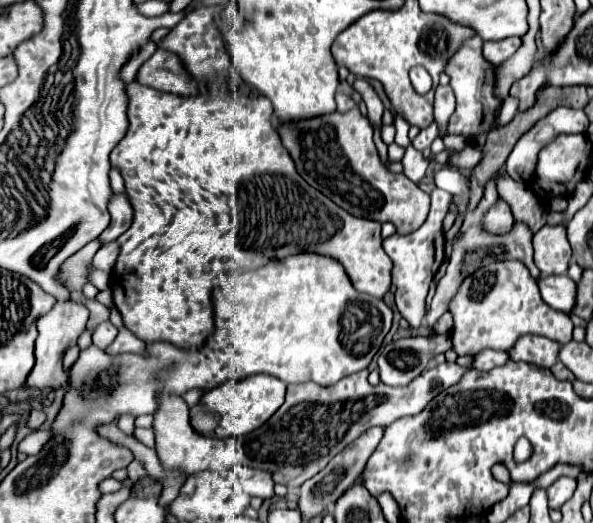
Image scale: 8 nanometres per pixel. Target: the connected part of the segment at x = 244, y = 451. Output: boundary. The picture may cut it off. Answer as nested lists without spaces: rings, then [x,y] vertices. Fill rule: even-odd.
[[[442,363],[430,371],[424,371],[420,377],[416,377],[410,385],[406,387],[388,387],[384,383],[372,387],[368,383],[368,369],[358,371],[350,377],[340,379],[336,385],[332,387],[320,387],[316,383],[300,383],[300,385],[288,385],[286,391],[286,401],[284,405],[256,431],[244,435],[244,437],[228,437],[228,439],[216,439],[216,437],[204,437],[198,435],[190,423],[190,408],[184,401],[182,395],[174,395],[174,393],[158,393],[158,407],[154,411],[154,423],[152,423],[152,431],[156,437],[156,455],[160,459],[160,463],[168,469],[182,469],[186,475],[194,473],[194,471],[216,471],[218,467],[226,467],[230,469],[236,463],[242,465],[250,465],[256,469],[266,469],[272,473],[276,483],[284,483],[286,487],[300,487],[304,481],[308,481],[310,477],[314,477],[316,473],[320,473],[328,461],[340,453],[348,443],[352,443],[354,439],[358,439],[368,427],[374,425],[390,425],[394,423],[398,417],[406,417],[406,415],[416,415],[420,413],[438,393],[442,393],[442,389],[448,389],[452,385],[456,385],[462,375],[466,373],[464,367],[460,367],[458,363]]]

